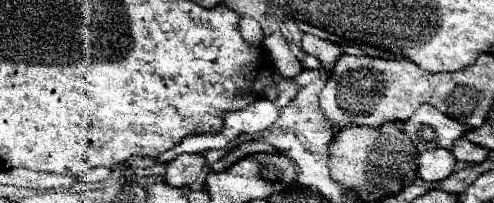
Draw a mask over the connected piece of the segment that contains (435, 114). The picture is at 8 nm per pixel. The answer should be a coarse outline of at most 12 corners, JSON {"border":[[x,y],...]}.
{"border":[[432,105],[404,121],[422,153],[452,149],[466,127]]}

